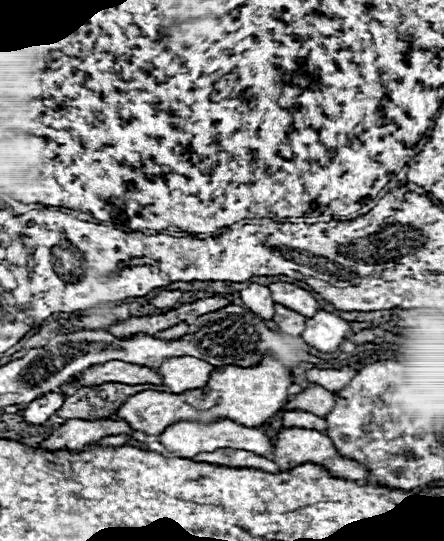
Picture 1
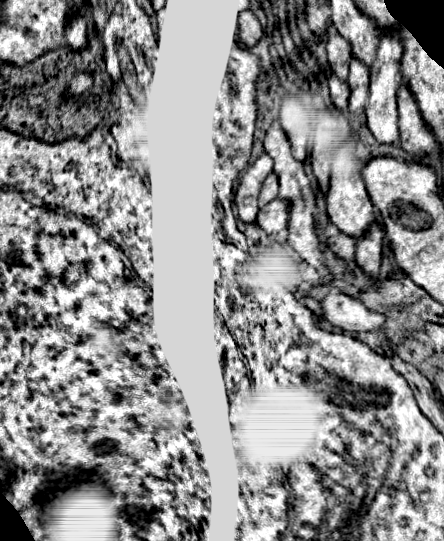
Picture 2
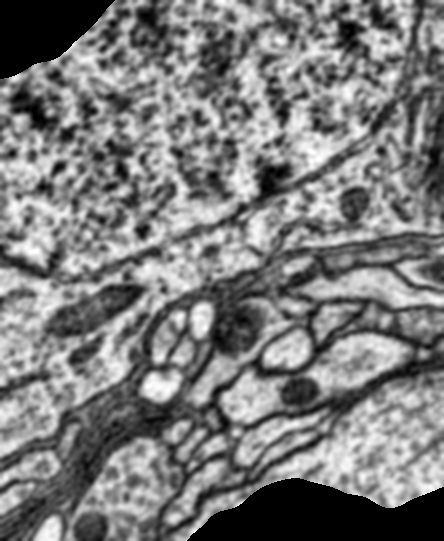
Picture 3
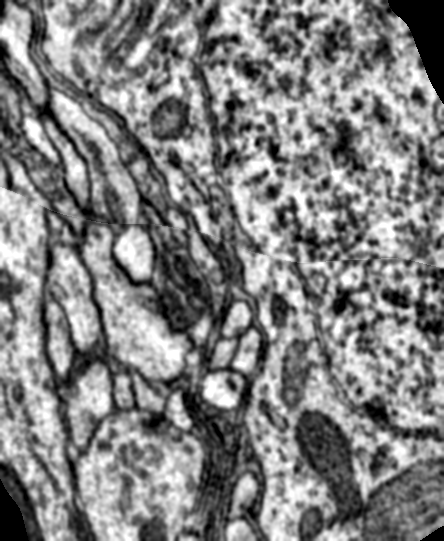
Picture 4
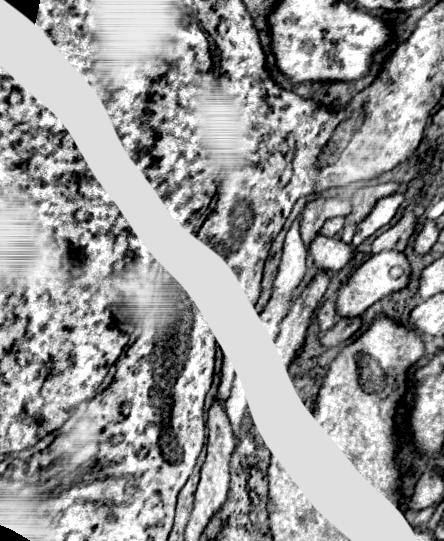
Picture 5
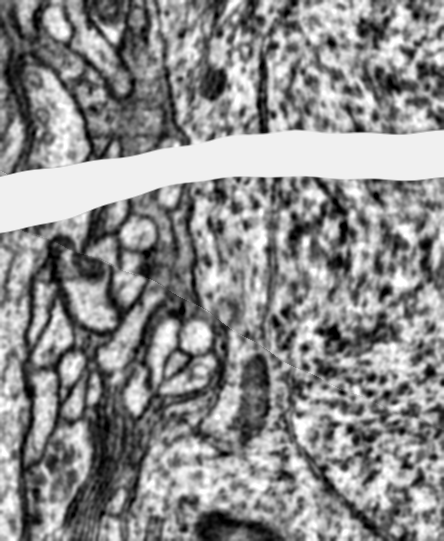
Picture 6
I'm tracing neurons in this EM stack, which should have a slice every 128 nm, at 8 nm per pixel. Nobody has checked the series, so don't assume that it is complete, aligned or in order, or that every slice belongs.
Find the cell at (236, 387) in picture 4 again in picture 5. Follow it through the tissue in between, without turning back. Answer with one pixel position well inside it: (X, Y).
(383, 210)

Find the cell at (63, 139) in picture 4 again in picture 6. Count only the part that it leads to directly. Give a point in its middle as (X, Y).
(114, 213)

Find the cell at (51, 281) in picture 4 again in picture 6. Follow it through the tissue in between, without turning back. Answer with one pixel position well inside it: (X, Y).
(57, 338)

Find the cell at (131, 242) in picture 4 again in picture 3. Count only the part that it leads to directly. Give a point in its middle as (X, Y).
(293, 349)

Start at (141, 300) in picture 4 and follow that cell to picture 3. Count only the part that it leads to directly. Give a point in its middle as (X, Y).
(350, 362)

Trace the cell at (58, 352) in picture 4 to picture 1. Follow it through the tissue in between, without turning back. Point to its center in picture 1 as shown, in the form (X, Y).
(227, 456)

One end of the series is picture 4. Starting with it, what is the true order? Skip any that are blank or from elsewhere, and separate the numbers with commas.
4, 1, 3, 6, 2, 5

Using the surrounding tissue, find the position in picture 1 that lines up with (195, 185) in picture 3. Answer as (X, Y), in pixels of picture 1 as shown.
(205, 188)

